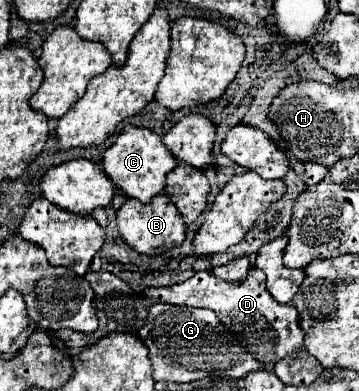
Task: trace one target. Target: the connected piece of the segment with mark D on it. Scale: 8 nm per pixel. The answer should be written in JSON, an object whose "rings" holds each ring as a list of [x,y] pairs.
{"rings":[[[251,267],[249,275],[241,283],[229,283],[225,279],[217,279],[213,271],[197,271],[191,279],[183,283],[169,285],[169,287],[149,287],[145,295],[163,303],[211,309],[229,331],[243,337],[243,345],[247,347],[247,351],[255,359],[259,359],[269,371],[273,371],[273,365],[279,359],[303,347],[305,333],[299,327],[297,309],[293,305],[275,303],[273,295],[269,295],[265,287],[265,273],[257,267]]]}

